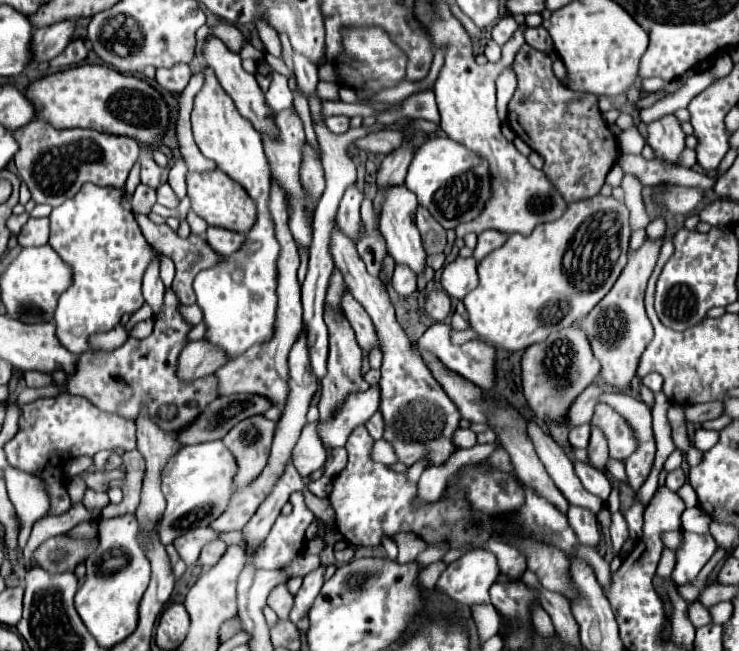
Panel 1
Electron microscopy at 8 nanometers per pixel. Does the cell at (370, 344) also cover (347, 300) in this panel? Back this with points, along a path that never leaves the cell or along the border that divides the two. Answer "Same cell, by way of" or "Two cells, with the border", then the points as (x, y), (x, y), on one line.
Same cell, by way of (368, 328)

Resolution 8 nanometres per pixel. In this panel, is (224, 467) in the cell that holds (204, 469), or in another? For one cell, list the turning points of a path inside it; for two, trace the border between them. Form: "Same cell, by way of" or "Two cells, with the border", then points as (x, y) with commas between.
Same cell, by way of (214, 465)

